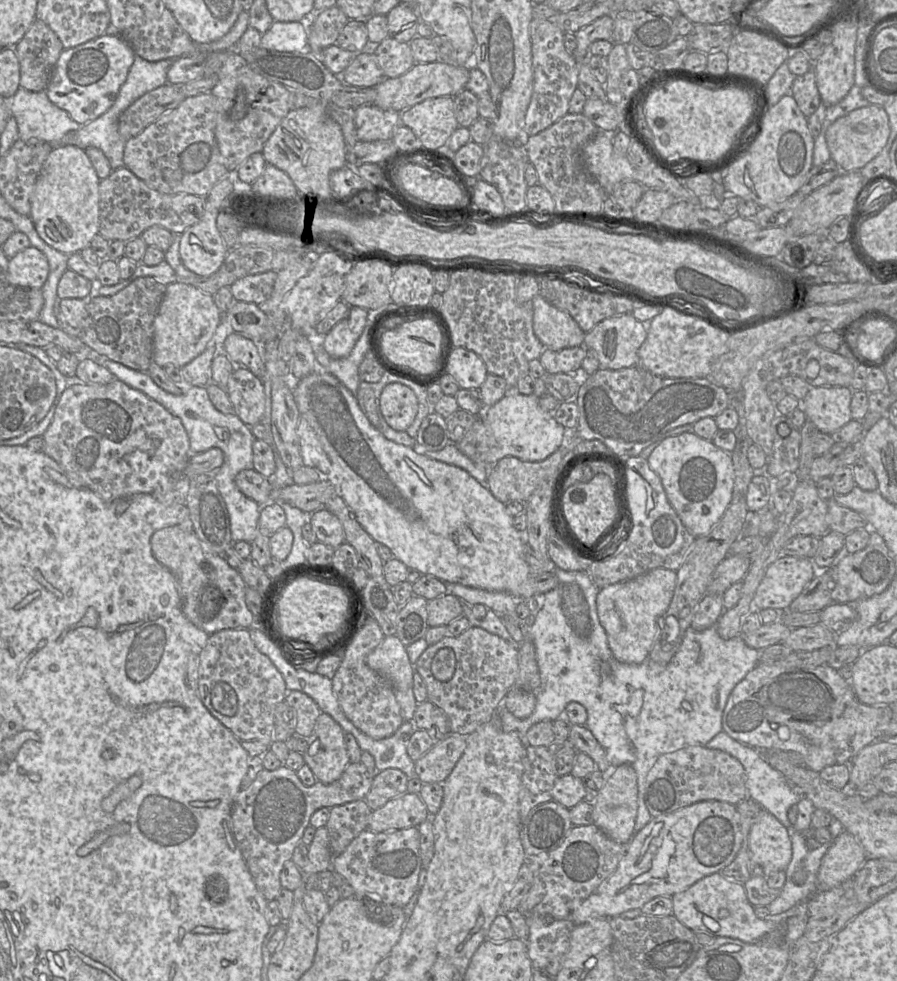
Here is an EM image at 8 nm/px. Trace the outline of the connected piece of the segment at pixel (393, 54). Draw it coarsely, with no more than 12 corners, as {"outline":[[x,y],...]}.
{"outline":[[391,36],[371,47],[385,78],[415,64],[410,44]]}

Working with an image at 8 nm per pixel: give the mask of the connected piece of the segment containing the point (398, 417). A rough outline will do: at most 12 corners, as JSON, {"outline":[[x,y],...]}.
{"outline":[[387,384],[380,411],[393,430],[406,431],[418,413],[417,396]]}

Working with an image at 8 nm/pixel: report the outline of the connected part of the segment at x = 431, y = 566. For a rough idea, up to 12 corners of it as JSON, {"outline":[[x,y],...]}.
{"outline":[[317,366],[327,477],[407,568],[520,599],[526,531],[462,468],[385,438]]}

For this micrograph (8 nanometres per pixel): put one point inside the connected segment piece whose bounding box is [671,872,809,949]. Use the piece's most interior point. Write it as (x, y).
(718, 906)

